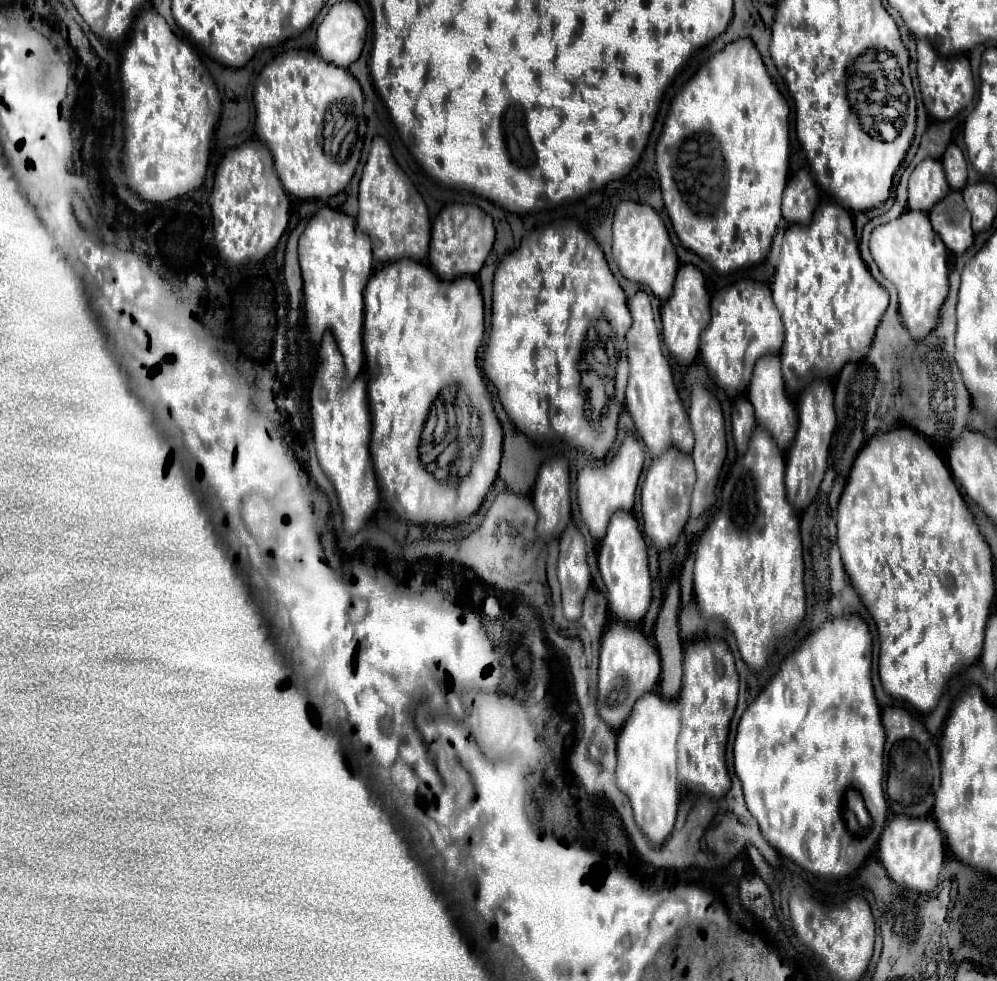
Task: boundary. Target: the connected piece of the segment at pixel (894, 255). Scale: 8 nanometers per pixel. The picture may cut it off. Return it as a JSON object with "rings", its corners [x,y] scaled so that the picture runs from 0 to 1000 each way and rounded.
{"rings":[[[908,215],[902,223],[892,225],[876,233],[872,244],[872,256],[882,276],[900,293],[902,321],[912,335],[916,348],[926,348],[944,327],[944,315],[952,299],[952,272],[950,252],[936,235],[928,217]]]}

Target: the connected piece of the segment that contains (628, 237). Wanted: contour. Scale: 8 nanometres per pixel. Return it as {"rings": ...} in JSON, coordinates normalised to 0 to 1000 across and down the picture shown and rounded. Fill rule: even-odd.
{"rings":[[[623,205],[623,209],[619,209],[619,223],[615,223],[615,264],[627,284],[651,293],[651,297],[663,307],[671,305],[681,266],[657,213],[635,205]]]}

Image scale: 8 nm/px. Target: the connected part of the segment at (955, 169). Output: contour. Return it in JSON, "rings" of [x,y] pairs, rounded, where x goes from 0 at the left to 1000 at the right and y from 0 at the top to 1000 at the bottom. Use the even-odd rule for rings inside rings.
{"rings":[[[954,146],[946,160],[944,160],[944,166],[946,166],[946,172],[948,172],[948,180],[952,185],[952,191],[954,193],[966,193],[970,189],[970,162],[966,158],[966,154]]]}

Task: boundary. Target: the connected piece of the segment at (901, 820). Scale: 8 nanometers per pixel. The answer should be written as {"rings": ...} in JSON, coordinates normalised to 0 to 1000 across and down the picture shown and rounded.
{"rings":[[[896,831],[892,833],[888,847],[882,855],[882,876],[890,888],[890,892],[910,906],[916,906],[920,910],[934,910],[942,900],[942,890],[948,876],[948,863],[946,863],[946,851],[942,849],[938,837],[934,833],[904,833]]]}

